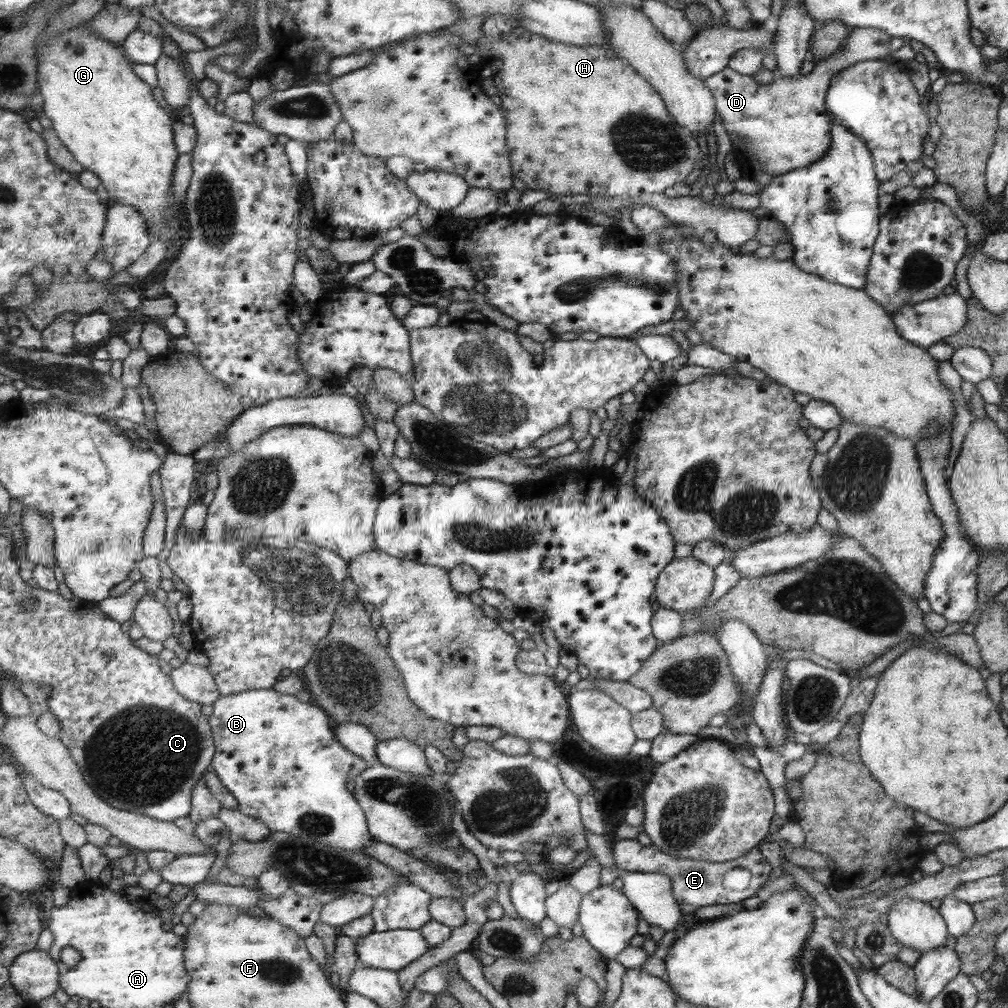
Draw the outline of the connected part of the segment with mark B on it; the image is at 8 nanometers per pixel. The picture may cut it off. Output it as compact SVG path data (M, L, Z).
M253 689L240 694L222 696L219 701L214 702L212 708L214 709L212 710L213 714L209 718L215 734L216 757L211 762L210 768L219 775L223 785L235 795L239 801L237 810L241 814L262 822L270 831L286 832L295 834L296 836L309 836L325 845L340 847L356 854L365 854L367 846L374 838L371 836L368 826L366 826L366 812L358 806L358 802L354 800L354 796L346 790L346 782L348 780L355 780L359 774L362 774L369 767L369 764L360 758L360 756L352 754L342 743L338 742L339 738L336 738L336 734L334 734L334 730L330 726L330 718L326 716L326 711L320 710L320 708L316 708L312 704L296 700L292 694L282 694L272 689Z

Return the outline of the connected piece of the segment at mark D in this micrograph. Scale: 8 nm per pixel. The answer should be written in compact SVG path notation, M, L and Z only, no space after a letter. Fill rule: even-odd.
M855 28L848 36L846 45L822 62L815 63L815 67L809 74L799 74L792 78L778 77L772 84L759 83L752 75L743 75L731 68L706 78L706 84L710 90L713 90L715 96L716 114L725 124L732 145L740 148L742 152L748 151L751 154L750 159L756 159L762 165L762 172L766 174L780 175L791 170L806 168L824 158L832 144L831 122L826 105L831 78L854 63L871 62L890 55L892 52L890 39L888 33L877 28Z

